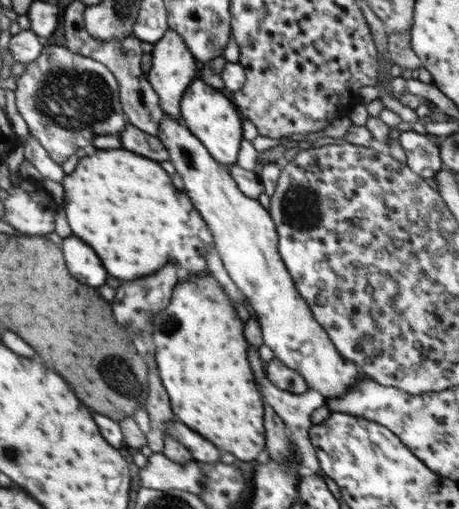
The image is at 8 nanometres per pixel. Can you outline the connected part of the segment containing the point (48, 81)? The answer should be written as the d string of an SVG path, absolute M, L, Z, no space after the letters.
M47 41L39 58L27 63L24 73L16 80L16 108L26 121L30 135L47 150L49 158L61 165L79 147L93 143L97 135L119 133L125 129L125 115L121 102L118 81L110 68L97 60L73 53L69 48Z

